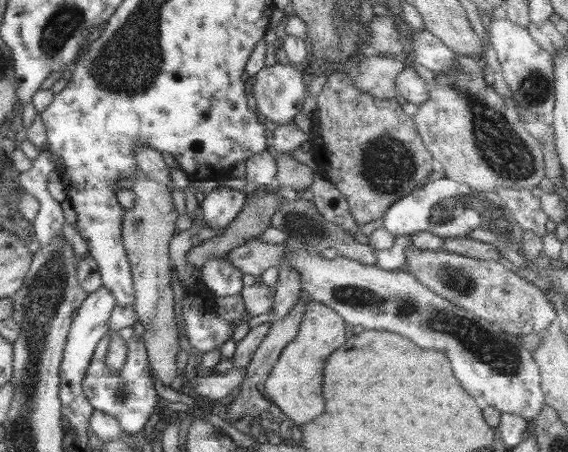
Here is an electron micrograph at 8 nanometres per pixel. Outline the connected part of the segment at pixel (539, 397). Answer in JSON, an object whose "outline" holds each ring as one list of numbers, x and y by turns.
{"outline":[[259,237,247,241,243,246,230,250,228,259,245,274,251,274,256,281,261,281,261,274,274,266,285,263,291,267,300,278,300,288,308,294,311,301,331,307,347,325,357,329,372,331,389,331,409,338,415,346,429,350,435,348,447,356,453,368,453,376,459,380,461,388,475,398,477,406,492,406,500,413,508,412,525,419,533,419,543,406,543,391,540,387,538,366,532,354,521,344,519,337,507,334,494,324,476,317,472,312,463,310,442,296,437,296,431,289,423,286,409,271,385,271,376,265,369,266,360,262,336,256,331,260,320,254,311,255,305,251,304,246,292,243,270,244,262,242]]}

